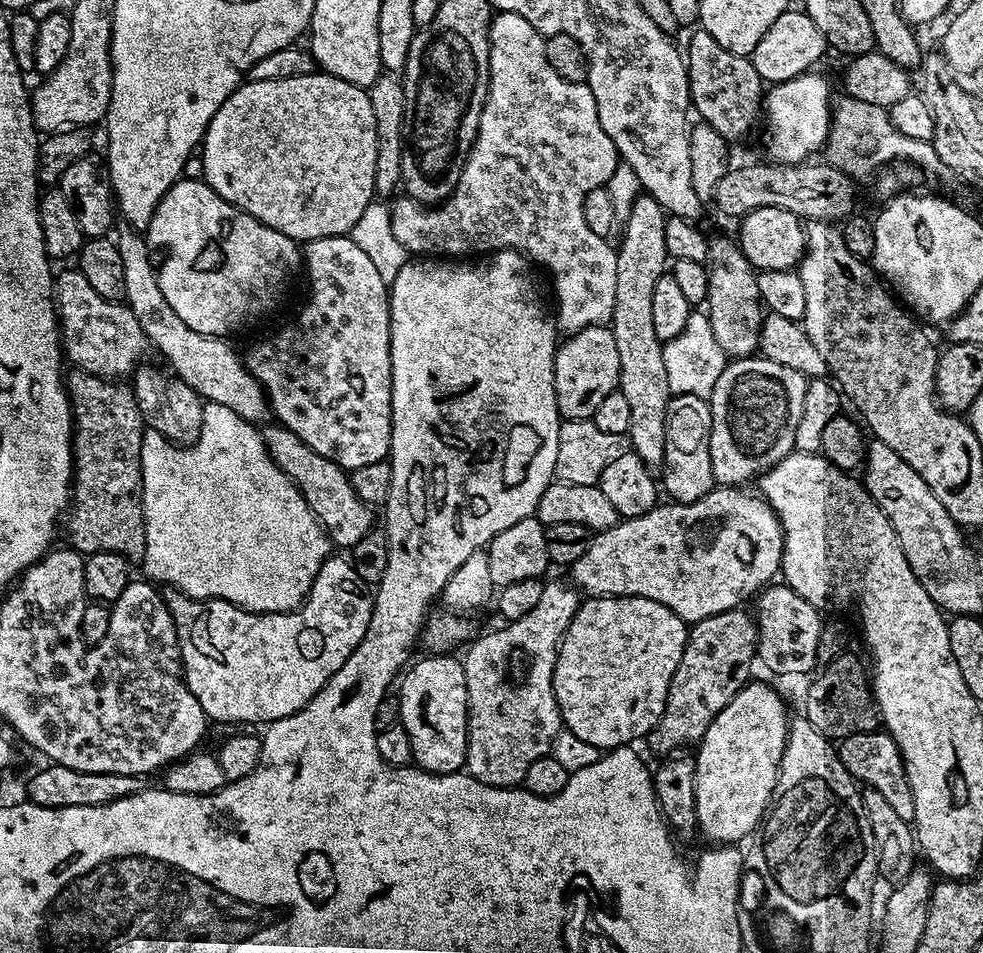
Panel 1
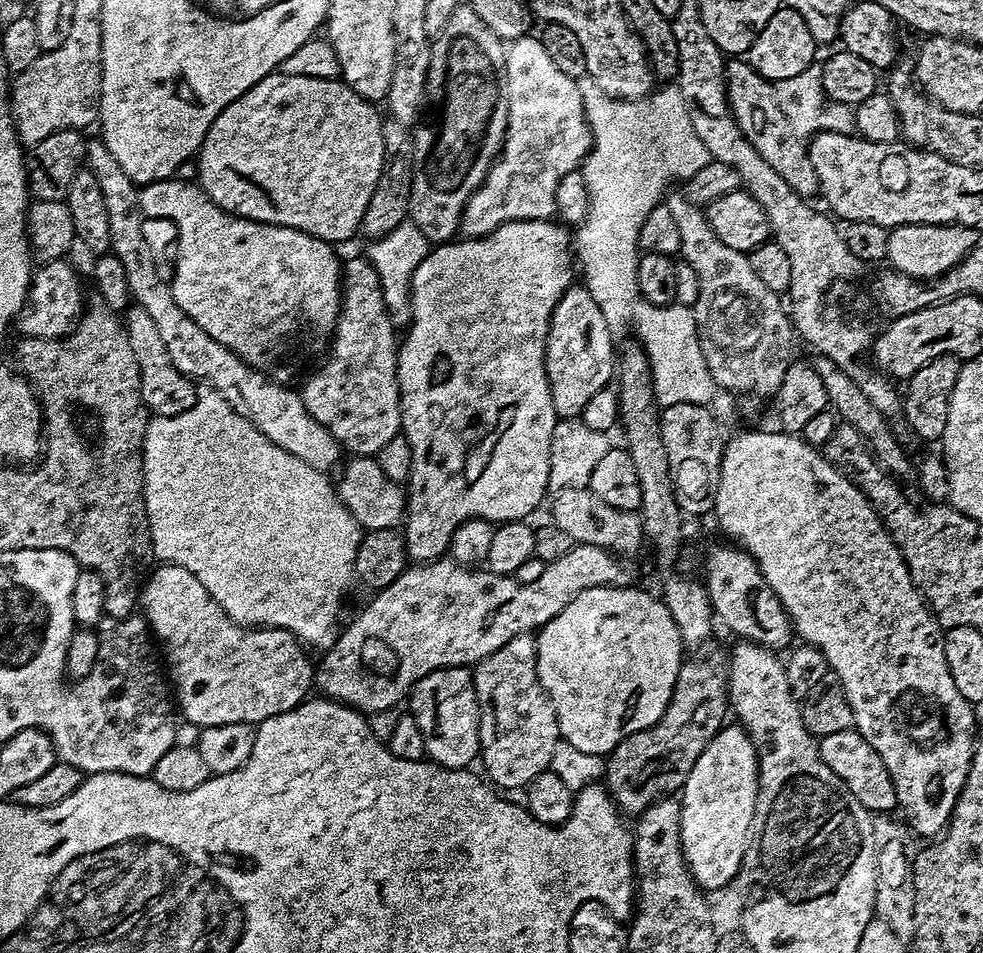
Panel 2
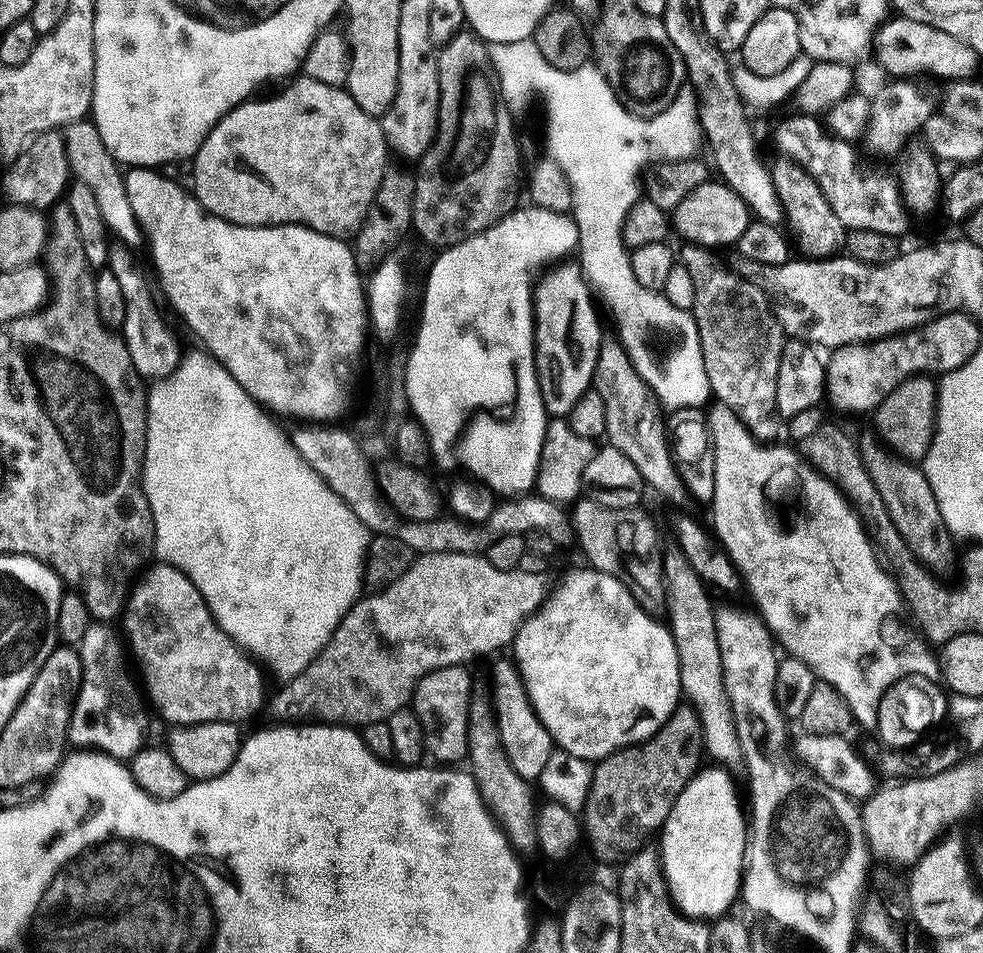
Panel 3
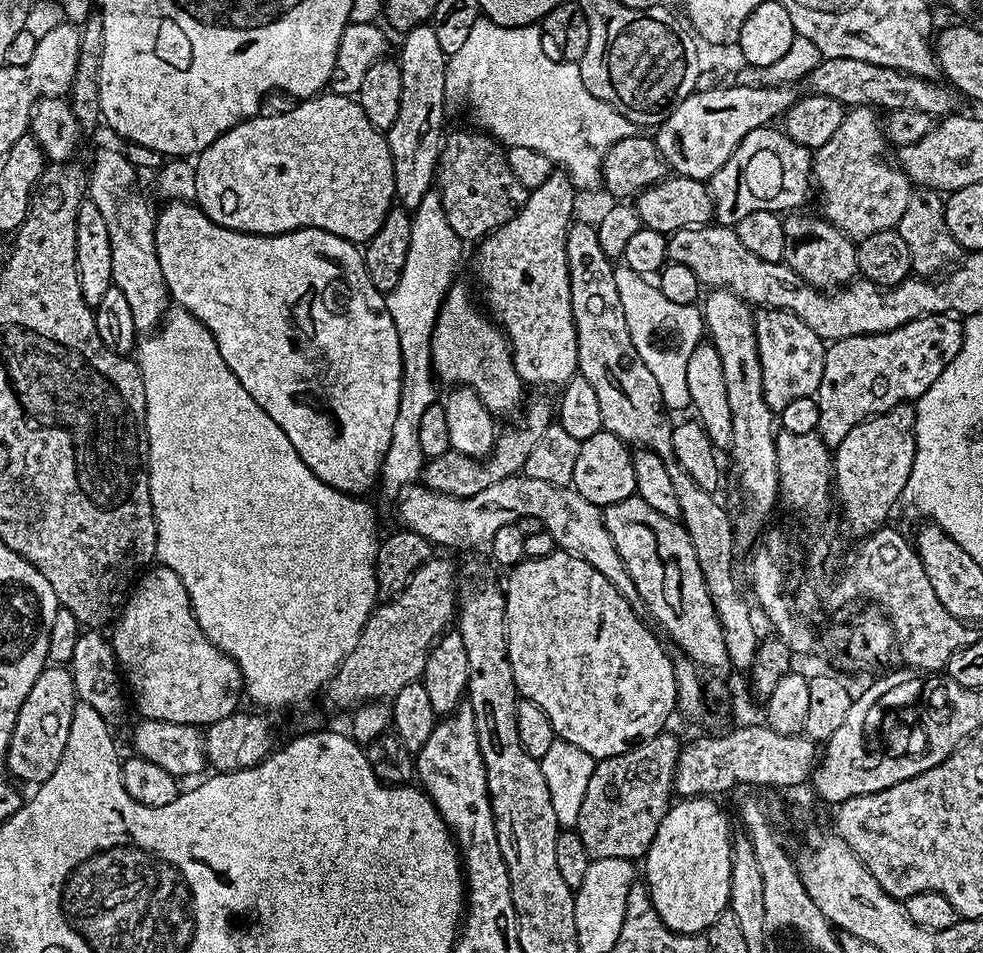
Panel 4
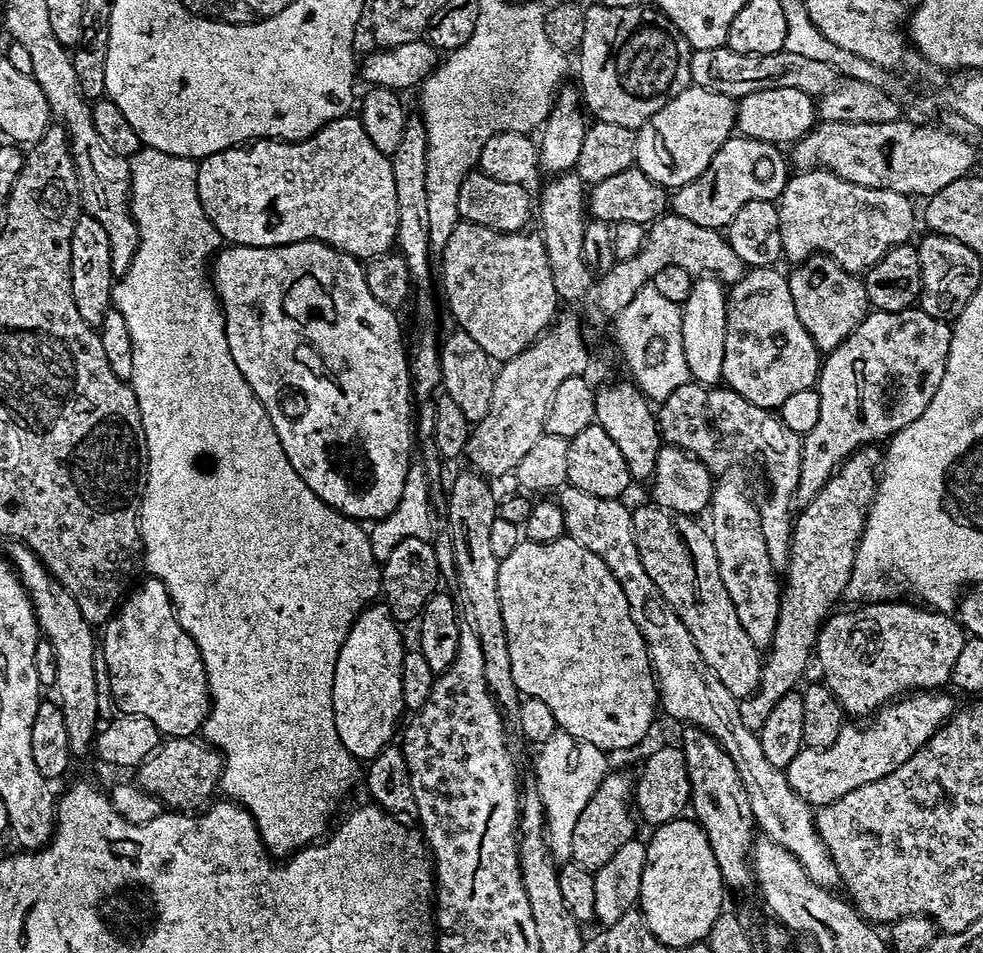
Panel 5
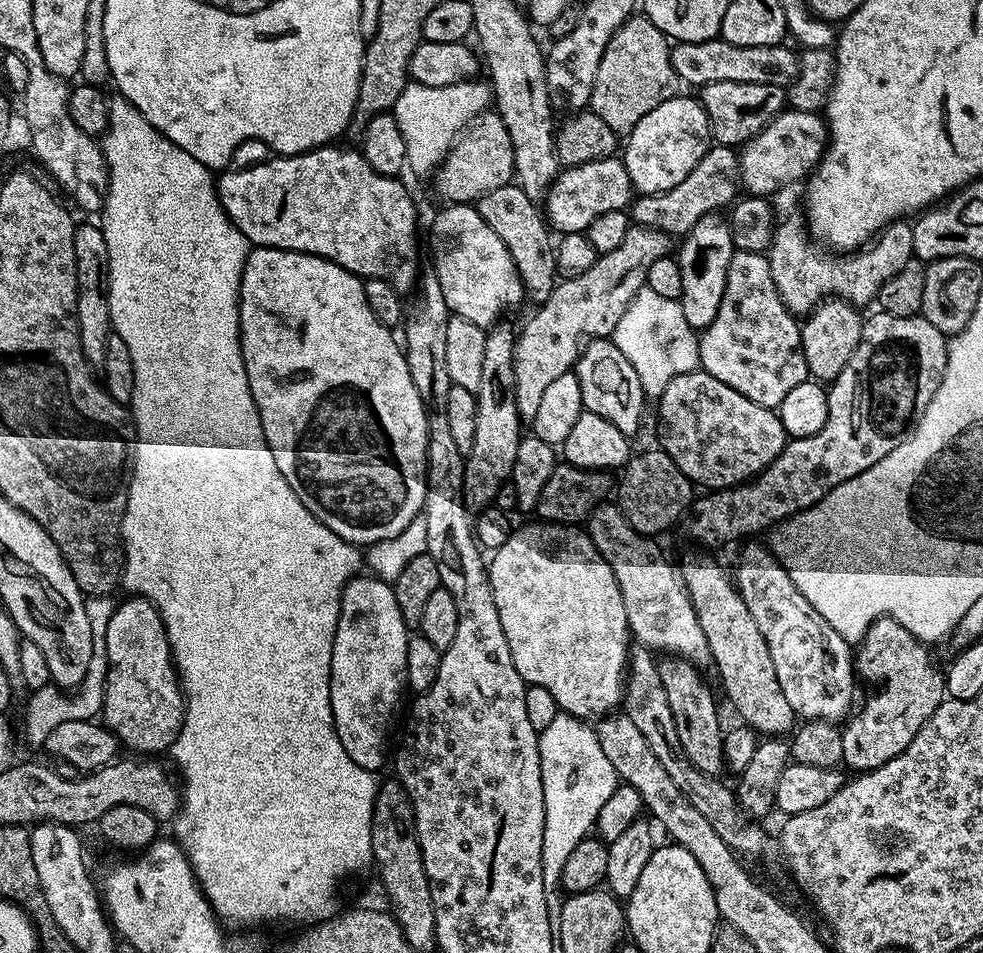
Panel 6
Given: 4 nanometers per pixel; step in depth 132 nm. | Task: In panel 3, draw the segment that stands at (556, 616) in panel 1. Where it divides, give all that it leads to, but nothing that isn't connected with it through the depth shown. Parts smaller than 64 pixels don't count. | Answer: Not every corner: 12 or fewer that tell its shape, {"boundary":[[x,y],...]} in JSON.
{"boundary":[[511,659],[496,668],[502,744],[529,782],[554,751]]}

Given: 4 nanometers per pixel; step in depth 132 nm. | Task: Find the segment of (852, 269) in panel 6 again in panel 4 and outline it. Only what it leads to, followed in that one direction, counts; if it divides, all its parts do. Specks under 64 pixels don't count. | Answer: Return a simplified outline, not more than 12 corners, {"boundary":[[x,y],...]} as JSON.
{"boundary":[[875,108],[812,152],[822,215],[853,242],[896,228],[914,187]]}

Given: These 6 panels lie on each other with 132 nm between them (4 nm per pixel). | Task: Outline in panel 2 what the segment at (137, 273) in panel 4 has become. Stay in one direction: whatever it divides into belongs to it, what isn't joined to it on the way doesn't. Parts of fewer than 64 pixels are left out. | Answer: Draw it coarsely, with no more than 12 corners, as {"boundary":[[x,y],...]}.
{"boundary":[[129,307],[130,350],[138,358],[149,413],[177,416],[196,403],[144,308]]}

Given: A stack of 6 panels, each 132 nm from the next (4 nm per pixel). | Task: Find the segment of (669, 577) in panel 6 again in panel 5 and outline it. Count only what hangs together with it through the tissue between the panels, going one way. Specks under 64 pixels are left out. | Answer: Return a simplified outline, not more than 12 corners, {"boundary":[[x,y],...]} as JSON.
{"boundary":[[571,486],[565,533],[606,562],[658,704],[738,768],[757,829],[819,888],[838,877],[813,809],[746,730],[638,554],[633,509]]}

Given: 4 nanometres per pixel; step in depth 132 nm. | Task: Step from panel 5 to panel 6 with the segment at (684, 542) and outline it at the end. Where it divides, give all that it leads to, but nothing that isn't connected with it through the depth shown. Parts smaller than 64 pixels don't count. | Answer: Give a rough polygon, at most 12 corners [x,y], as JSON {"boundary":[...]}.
{"boundary":[[722,565],[678,575],[733,710],[765,737],[798,720]]}

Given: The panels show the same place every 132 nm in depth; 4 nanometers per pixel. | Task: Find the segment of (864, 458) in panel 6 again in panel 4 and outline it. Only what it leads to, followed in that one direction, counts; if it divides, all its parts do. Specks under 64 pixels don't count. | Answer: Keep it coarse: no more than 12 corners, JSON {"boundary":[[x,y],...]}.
{"boundary":[[955,315],[829,343],[815,394],[835,446],[919,400],[963,341]]}

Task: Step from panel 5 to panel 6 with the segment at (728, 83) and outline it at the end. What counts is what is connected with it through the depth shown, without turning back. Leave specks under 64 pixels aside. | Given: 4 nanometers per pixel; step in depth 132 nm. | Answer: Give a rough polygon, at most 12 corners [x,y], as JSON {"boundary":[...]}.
{"boundary":[[721,40],[671,45],[685,85],[787,86],[802,60],[783,43]]}

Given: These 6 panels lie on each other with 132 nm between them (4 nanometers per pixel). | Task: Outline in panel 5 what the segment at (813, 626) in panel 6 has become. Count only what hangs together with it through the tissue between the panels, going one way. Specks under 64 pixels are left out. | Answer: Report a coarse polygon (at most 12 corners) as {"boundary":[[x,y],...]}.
{"boundary":[[712,489],[710,535],[742,630],[764,650],[782,584],[756,501]]}

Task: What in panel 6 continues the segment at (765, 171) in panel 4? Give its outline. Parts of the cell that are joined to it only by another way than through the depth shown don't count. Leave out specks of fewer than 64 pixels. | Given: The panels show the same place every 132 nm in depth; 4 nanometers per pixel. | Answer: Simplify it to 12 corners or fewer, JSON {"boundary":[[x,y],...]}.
{"boundary":[[732,146],[709,147],[674,190],[637,195],[631,223],[682,238],[737,199]]}

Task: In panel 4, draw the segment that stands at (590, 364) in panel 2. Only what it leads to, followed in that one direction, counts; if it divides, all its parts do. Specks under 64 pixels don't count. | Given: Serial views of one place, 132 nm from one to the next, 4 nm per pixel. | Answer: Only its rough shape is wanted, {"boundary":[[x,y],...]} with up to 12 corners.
{"boundary":[[553,171],[475,245],[487,311],[525,385],[580,366]]}

